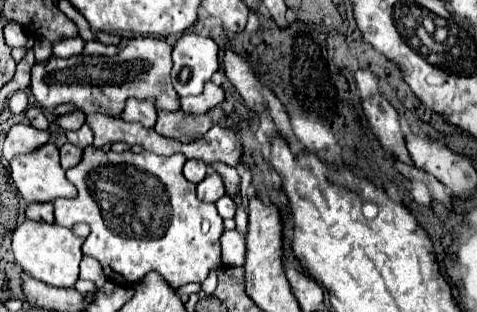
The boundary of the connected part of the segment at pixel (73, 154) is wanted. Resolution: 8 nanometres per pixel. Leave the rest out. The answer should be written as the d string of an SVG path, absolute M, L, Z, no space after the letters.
M65 143L65 145L61 147L61 167L63 167L63 169L75 167L75 165L81 161L81 153L83 153L81 147L75 147L75 145L71 145L71 143Z

